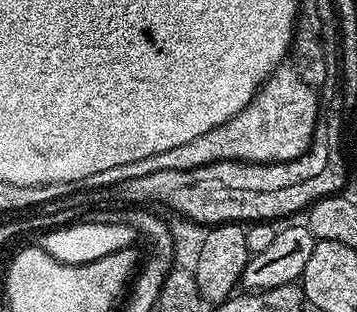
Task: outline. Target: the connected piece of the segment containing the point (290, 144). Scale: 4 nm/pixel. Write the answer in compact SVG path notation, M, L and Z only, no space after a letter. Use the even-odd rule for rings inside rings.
M279 66L258 89L250 104L219 128L208 130L208 134L199 134L192 138L192 142L183 142L173 150L164 150L164 154L152 154L152 158L140 158L140 162L112 166L112 170L92 174L88 184L94 190L106 189L111 184L158 170L188 171L221 160L241 160L244 164L283 164L310 151L318 131L318 115L319 93L316 89L300 79L293 67Z

